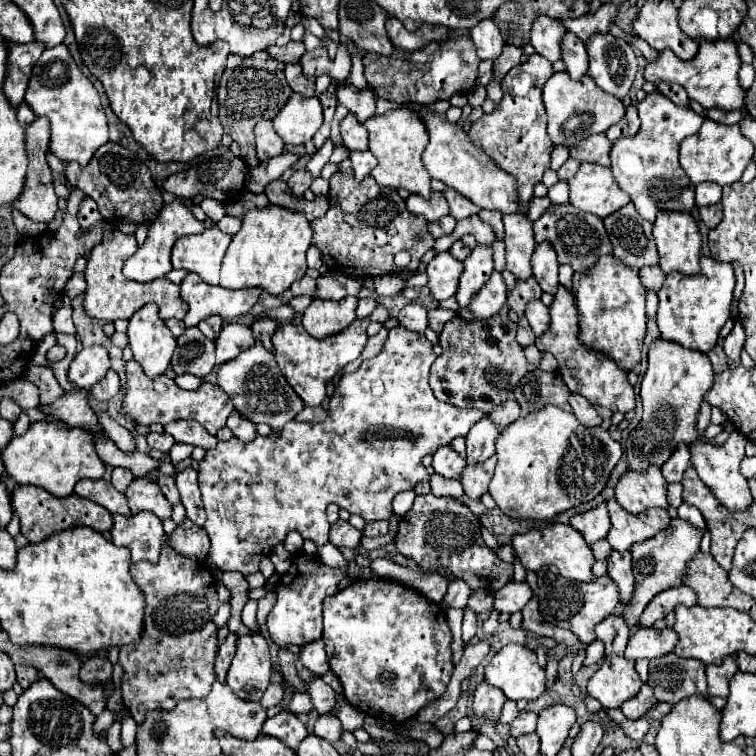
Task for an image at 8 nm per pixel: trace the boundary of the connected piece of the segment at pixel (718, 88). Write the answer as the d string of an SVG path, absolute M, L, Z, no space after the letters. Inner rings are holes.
M732 38L726 40L702 40L700 50L692 60L678 60L670 48L658 52L656 60L648 62L644 68L644 80L646 82L670 82L670 84L680 84L686 88L688 98L696 100L702 104L706 110L710 108L722 108L722 110L744 110L744 98L746 90L738 82L738 72L740 72L740 58L736 50L736 42Z

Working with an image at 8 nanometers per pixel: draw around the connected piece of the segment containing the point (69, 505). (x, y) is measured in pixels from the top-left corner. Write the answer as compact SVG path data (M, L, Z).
M16 486L12 490L12 506L20 516L20 530L28 542L40 542L54 532L74 528L74 526L90 526L96 532L108 532L112 528L112 514L106 512L100 504L94 504L78 494L58 498L36 486Z

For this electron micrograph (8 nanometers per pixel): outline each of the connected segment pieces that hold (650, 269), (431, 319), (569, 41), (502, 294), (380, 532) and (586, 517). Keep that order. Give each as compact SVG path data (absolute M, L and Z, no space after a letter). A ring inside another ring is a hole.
M646 266L642 268L642 284L650 290L660 290L662 282L664 282L664 272L660 266Z
M444 308L428 310L428 326L430 326L436 334L440 334L440 332L442 332L442 326L444 326L450 318L454 318L454 314L456 314L456 312L444 310Z
M570 32L564 34L562 40L562 60L572 80L580 80L586 72L586 48L582 40Z
M492 272L480 292L468 304L468 310L479 319L495 316L506 304L506 282L500 272Z
M376 520L376 522L366 522L364 528L364 536L384 536L390 530L390 522L388 520Z
M606 502L598 504L596 508L592 508L588 512L574 514L570 518L570 526L576 528L578 532L582 532L582 536L588 544L604 538L610 530L610 514L608 514L608 508L606 508Z

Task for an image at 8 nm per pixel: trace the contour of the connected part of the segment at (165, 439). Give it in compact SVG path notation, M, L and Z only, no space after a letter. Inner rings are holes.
M150 432L146 438L148 438L150 448L160 450L160 452L168 452L168 450L172 448L172 444L174 444L174 438L168 436L166 432L164 432L164 434L154 434L154 432Z

